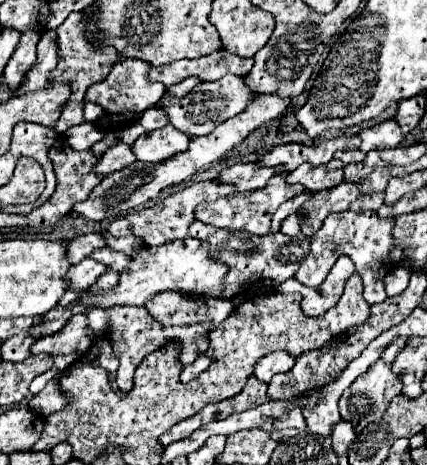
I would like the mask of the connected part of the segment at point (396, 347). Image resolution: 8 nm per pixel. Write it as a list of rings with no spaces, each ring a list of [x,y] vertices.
[[[396,339],[394,345],[388,345],[388,347],[384,349],[384,353],[382,353],[382,361],[386,361],[386,365],[392,365],[394,359],[396,359],[396,355],[400,353],[402,347],[404,347],[404,341],[402,341],[402,339]]]

